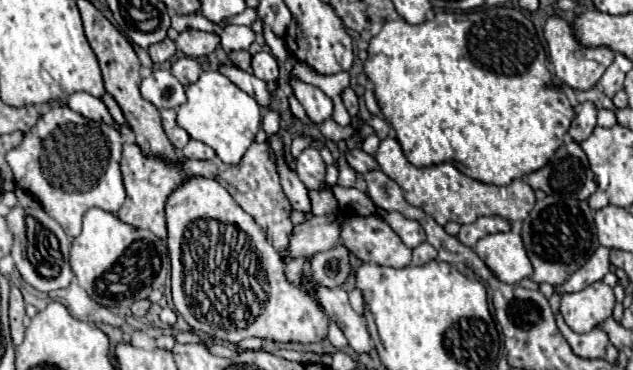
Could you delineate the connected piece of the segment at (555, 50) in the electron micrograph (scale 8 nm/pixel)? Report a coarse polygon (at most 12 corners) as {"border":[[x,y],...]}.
{"border":[[560,17],[544,37],[556,87],[588,91],[614,61],[608,47],[580,45]]}

